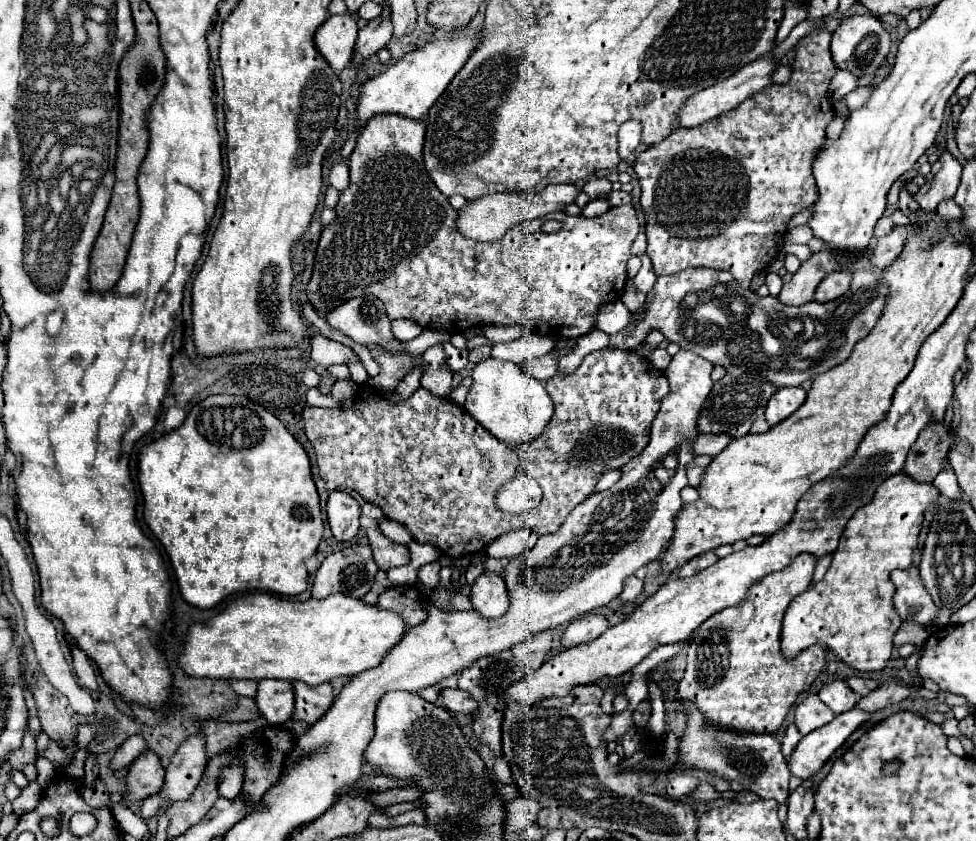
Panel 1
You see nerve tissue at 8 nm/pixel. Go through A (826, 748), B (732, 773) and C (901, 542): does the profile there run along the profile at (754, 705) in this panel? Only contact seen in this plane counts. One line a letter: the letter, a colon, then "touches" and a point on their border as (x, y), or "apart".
A: apart
B: touches (696, 711)
C: touches (781, 627)

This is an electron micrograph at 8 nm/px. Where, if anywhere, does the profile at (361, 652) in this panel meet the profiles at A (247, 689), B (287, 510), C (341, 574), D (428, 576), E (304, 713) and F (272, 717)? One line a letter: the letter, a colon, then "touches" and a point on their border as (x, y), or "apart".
A: touches (243, 679)
B: touches (265, 592)
C: touches (340, 593)
D: apart
E: touches (309, 683)
F: touches (276, 678)

